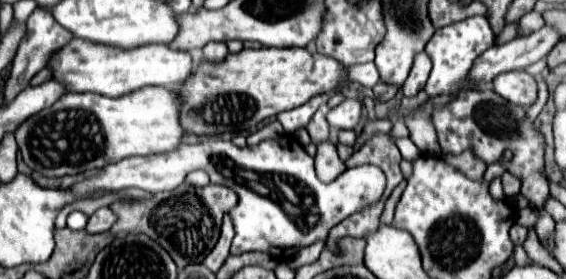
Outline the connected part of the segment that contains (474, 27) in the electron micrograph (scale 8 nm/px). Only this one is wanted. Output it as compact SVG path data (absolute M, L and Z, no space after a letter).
M468 17L464 21L446 25L442 29L436 29L436 33L432 35L432 39L426 45L426 53L430 55L430 59L434 63L430 79L426 83L428 96L434 97L436 95L454 93L460 87L480 89L476 85L466 85L468 71L470 71L474 59L478 55L482 55L486 49L490 49L492 45L494 45L494 33L488 27L488 19L486 17Z

